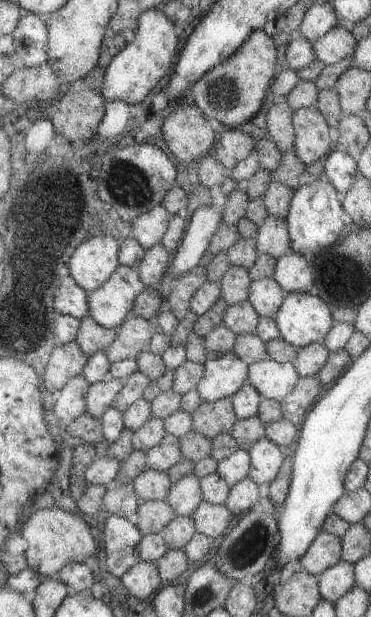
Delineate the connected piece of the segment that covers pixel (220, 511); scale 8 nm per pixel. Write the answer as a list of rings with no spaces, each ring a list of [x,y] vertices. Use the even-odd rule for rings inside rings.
[[[201,501],[191,515],[195,531],[207,535],[215,542],[228,531],[233,517],[224,504],[211,504],[207,501]]]

